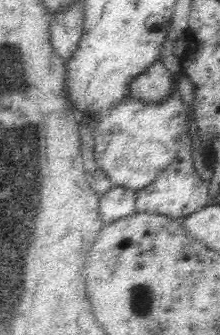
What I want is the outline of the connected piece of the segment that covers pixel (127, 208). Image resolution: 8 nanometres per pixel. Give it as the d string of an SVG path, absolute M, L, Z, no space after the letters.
M112 187L99 197L99 213L104 224L135 212L136 191L126 187Z

